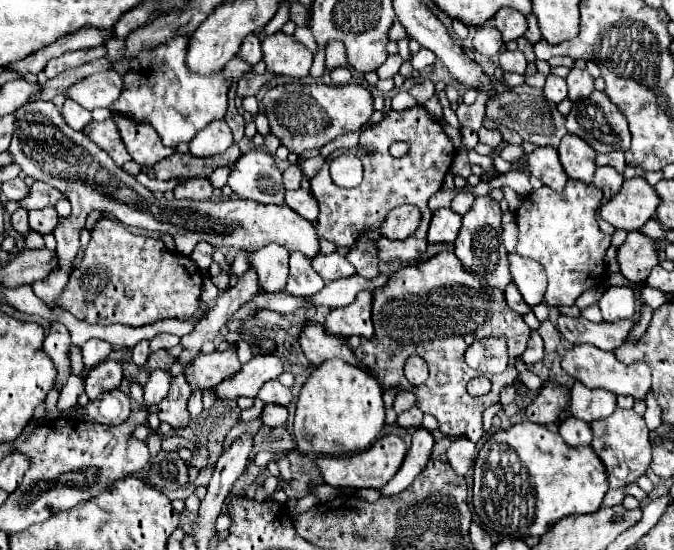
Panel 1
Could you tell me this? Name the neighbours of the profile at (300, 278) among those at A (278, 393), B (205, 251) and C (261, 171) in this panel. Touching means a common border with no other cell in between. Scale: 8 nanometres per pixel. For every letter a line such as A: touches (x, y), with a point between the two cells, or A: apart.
A: apart
B: apart
C: apart

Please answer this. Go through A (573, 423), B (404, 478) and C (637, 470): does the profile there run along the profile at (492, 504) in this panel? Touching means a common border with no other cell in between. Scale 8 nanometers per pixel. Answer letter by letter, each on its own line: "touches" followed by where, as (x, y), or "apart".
A: touches (568, 444)
B: apart
C: touches (602, 463)

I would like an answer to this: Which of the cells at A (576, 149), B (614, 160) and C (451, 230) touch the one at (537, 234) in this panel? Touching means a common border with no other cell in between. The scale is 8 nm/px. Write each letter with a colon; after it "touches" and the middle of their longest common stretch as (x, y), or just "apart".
A: touches (580, 181)
B: apart
C: apart

